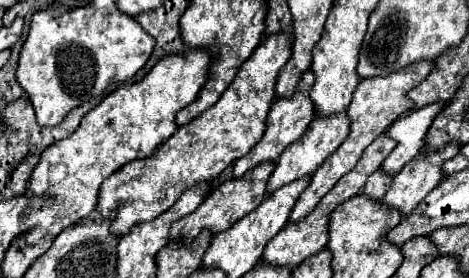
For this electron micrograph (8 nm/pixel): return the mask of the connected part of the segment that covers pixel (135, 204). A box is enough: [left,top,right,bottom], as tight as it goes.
[96,32,292,236]

